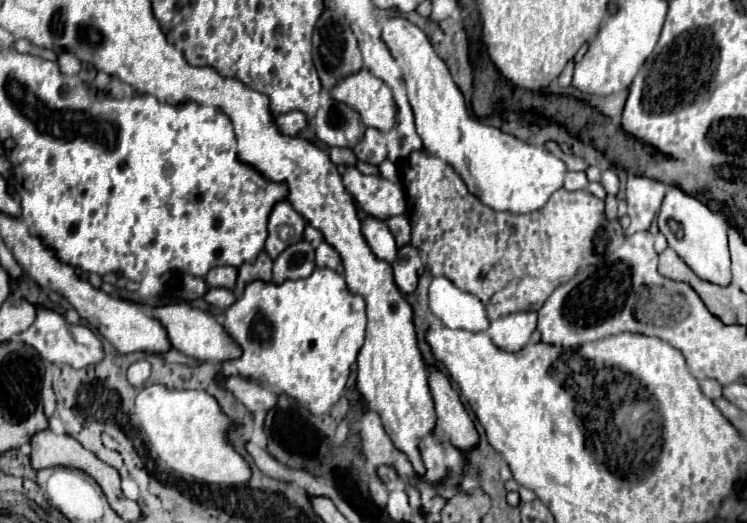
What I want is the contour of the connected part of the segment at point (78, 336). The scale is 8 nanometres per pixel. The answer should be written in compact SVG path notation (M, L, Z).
M39 309L35 323L21 333L21 339L49 363L67 363L75 369L83 369L89 365L97 365L105 359L105 351L101 347L99 337L87 325L71 325L63 319L63 315L47 309Z

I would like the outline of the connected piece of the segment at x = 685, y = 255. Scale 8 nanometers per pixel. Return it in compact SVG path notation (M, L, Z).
M669 187L665 201L661 205L661 211L659 211L659 231L665 235L669 247L677 251L681 259L685 259L687 267L699 279L713 281L719 285L731 283L725 227L727 227L725 217L719 209L711 209L707 203L683 191L681 187Z

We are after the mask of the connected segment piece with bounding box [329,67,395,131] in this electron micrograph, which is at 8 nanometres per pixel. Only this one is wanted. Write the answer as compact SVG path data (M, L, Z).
M365 67L357 73L349 73L343 81L331 87L329 97L353 107L367 127L375 127L381 131L393 127L393 93Z

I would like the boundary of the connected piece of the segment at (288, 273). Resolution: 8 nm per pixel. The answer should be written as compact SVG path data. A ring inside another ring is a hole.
M299 241L289 245L275 261L273 261L273 281L281 283L287 279L303 279L309 277L315 269L315 253L307 241Z

